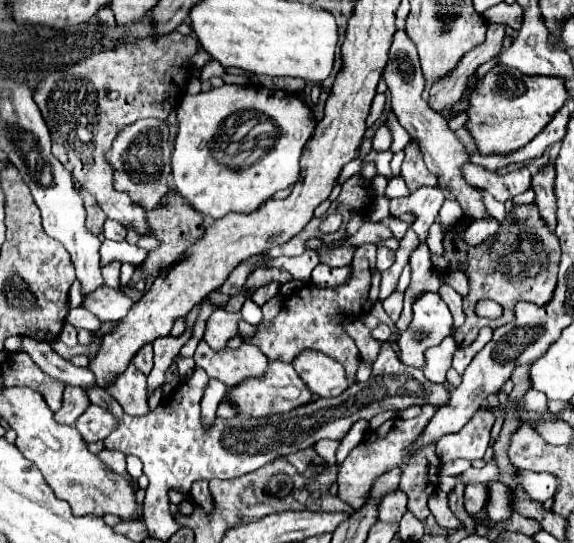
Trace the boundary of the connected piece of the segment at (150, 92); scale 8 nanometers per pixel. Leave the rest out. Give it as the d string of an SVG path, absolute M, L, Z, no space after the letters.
M172 32L158 40L144 38L134 44L122 44L110 52L94 54L62 72L50 74L34 94L34 102L50 128L52 140L68 150L74 180L98 200L98 206L108 218L124 226L132 224L140 234L148 234L144 210L132 204L126 192L114 190L114 168L104 160L104 154L110 150L122 126L130 126L138 118L168 118L186 94L192 56L196 52L198 42L194 36Z

